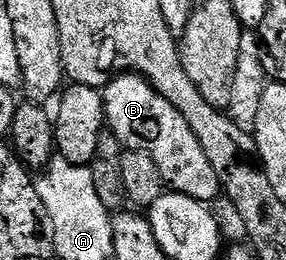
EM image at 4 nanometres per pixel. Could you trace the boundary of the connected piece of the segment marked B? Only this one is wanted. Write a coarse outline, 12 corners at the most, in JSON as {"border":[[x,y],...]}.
{"border":[[142,75],[101,94],[106,126],[149,153],[174,194],[208,205],[219,178],[185,117]]}

